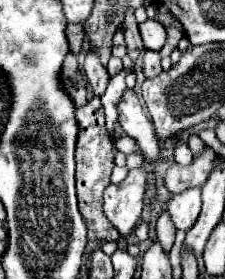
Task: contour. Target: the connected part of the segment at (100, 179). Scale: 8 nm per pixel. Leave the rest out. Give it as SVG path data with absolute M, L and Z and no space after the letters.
M94 96L86 106L78 108L76 118L80 124L80 134L78 134L78 144L76 144L76 192L78 192L80 214L88 226L90 240L114 240L116 242L118 232L102 212L102 192L110 184L110 172L114 168L116 148L114 148L110 134L106 130L100 98Z

